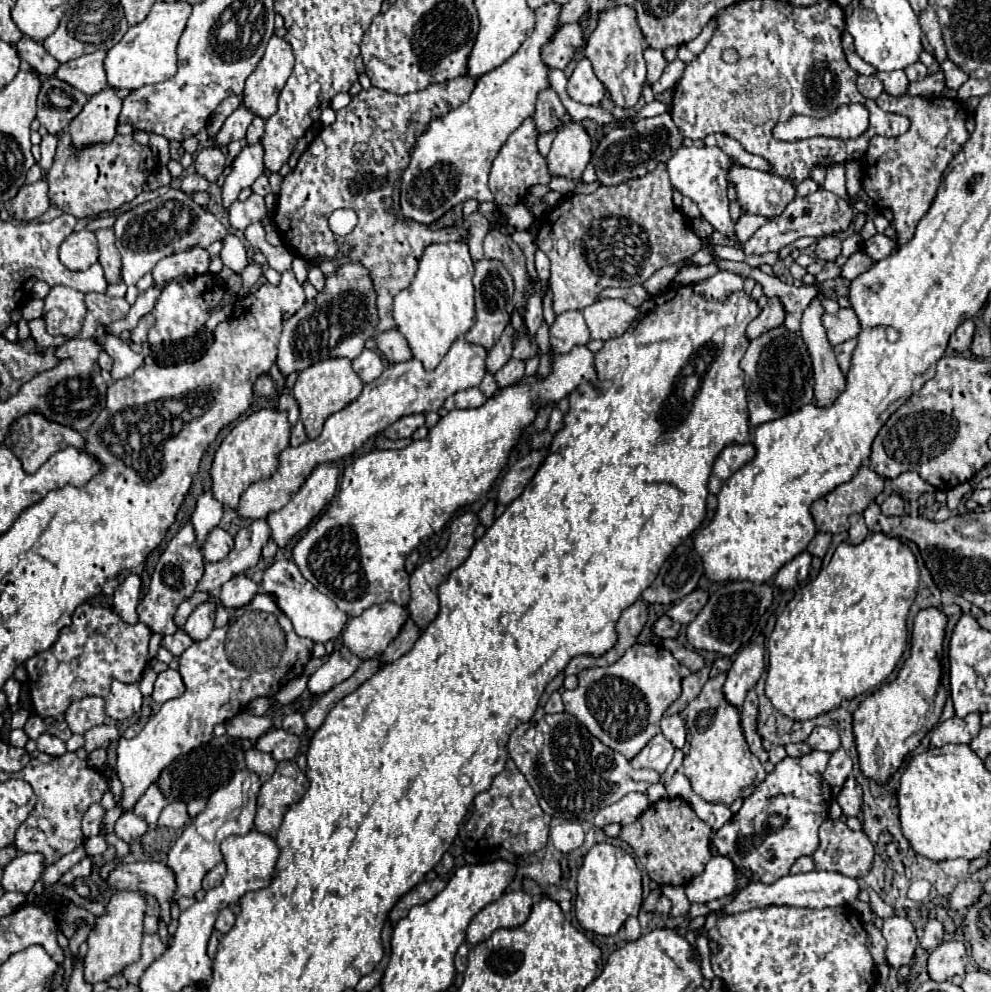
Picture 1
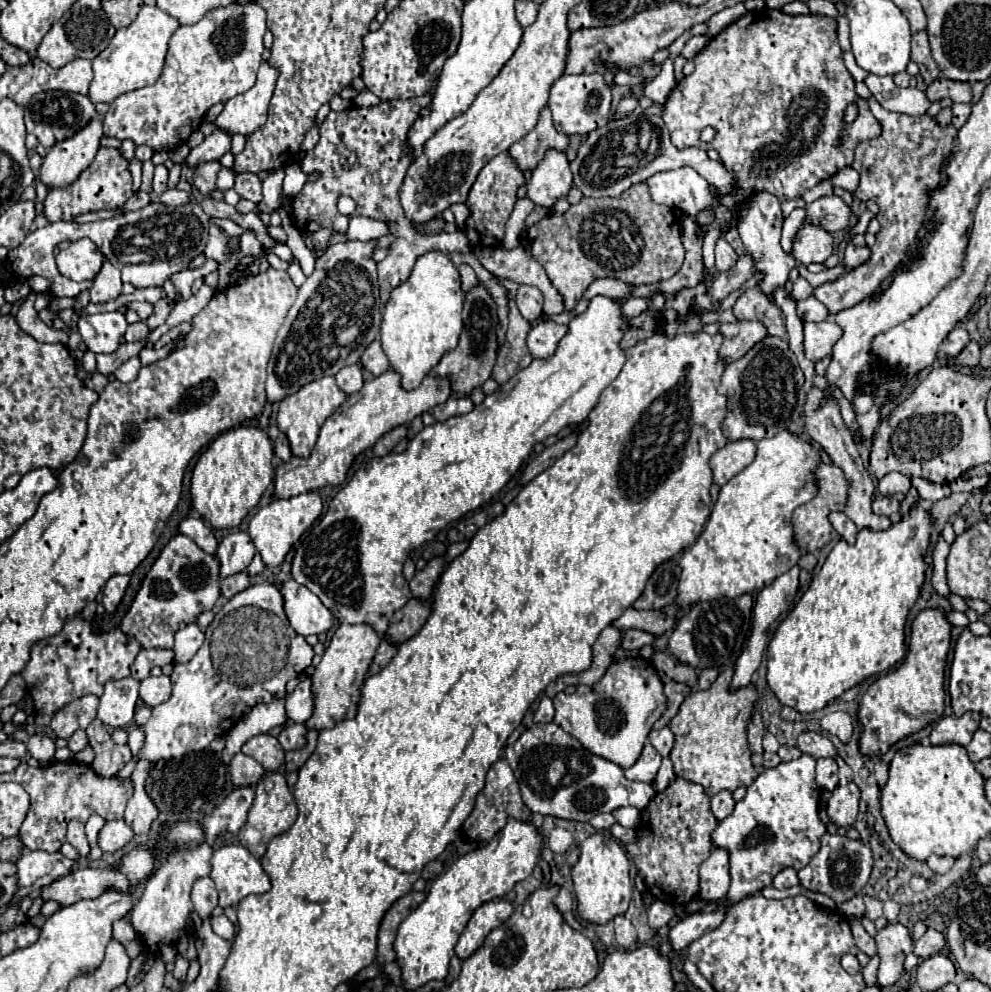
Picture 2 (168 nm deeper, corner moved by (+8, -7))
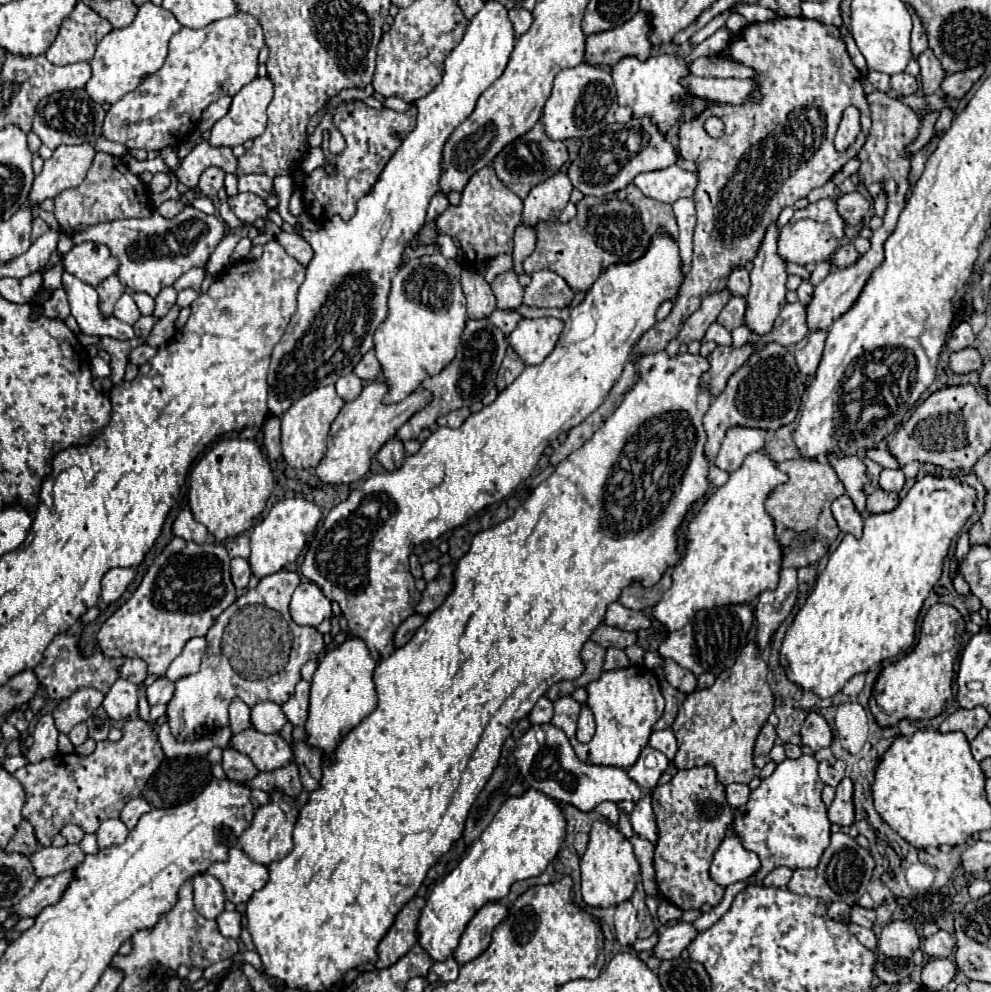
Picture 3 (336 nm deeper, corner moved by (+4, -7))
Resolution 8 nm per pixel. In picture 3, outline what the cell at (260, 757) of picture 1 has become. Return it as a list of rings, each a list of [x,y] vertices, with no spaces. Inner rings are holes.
[[[225,748],[223,750],[221,766],[223,766],[227,778],[237,780],[237,782],[249,782],[259,774],[259,770],[255,770],[251,758],[247,758],[245,754],[237,752],[235,748]]]

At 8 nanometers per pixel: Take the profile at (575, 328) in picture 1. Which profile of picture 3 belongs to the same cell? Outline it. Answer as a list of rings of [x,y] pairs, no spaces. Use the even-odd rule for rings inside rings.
[[[521,318],[517,328],[505,336],[507,346],[527,364],[541,364],[555,348],[563,322],[559,318]]]

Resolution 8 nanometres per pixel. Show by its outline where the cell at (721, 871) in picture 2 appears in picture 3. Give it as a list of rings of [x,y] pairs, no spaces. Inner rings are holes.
[[[729,834],[717,848],[709,874],[719,886],[725,888],[733,882],[751,878],[759,868],[761,868],[759,856],[755,852],[745,850],[737,834]]]

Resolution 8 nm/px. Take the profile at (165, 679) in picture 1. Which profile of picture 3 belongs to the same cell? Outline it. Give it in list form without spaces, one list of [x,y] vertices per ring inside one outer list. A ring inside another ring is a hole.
[[[157,678],[153,684],[147,686],[147,700],[151,706],[155,704],[167,704],[173,698],[175,692],[175,684],[167,678]]]

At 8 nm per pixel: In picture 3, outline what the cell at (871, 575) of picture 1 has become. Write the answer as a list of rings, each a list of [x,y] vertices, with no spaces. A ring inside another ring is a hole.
[[[927,474],[909,488],[897,508],[867,516],[861,538],[847,534],[829,556],[825,570],[817,576],[813,592],[785,634],[781,664],[785,666],[789,680],[805,690],[813,690],[821,698],[829,698],[837,694],[851,676],[867,672],[881,660],[905,654],[915,642],[915,624],[921,606],[941,578],[943,560],[949,554],[951,542],[975,512],[975,500],[975,488],[967,486],[957,476]]]

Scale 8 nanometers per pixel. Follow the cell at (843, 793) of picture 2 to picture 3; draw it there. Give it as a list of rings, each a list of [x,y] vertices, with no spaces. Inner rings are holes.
[[[843,778],[839,782],[835,800],[829,806],[827,816],[837,826],[851,826],[853,824],[853,782],[851,782],[851,778]]]

